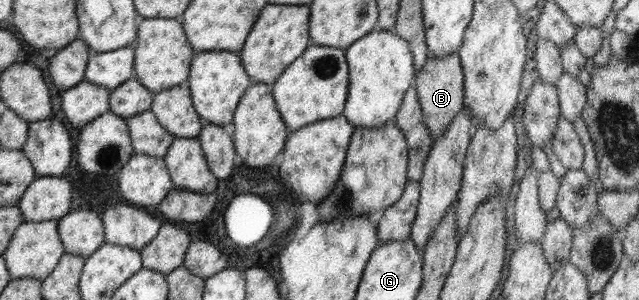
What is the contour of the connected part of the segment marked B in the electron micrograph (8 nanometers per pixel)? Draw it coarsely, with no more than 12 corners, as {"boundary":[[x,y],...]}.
{"boundary":[[457,52],[429,53],[415,77],[423,121],[435,142],[463,109]]}

